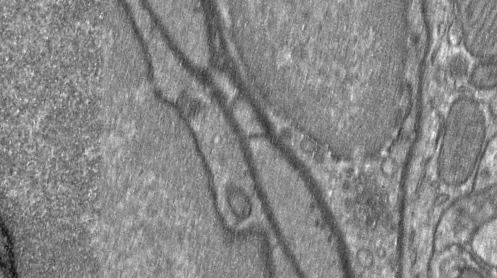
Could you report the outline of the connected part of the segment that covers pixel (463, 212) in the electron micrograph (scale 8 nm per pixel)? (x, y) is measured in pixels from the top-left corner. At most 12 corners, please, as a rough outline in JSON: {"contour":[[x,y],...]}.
{"contour":[[459,198],[442,214],[434,252],[467,243],[477,230],[469,198]]}

